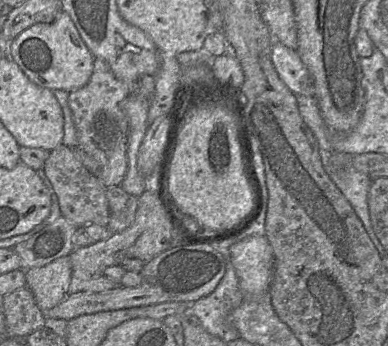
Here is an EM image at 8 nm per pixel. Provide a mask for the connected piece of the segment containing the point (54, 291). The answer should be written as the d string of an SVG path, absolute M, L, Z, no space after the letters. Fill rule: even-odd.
M69 255L43 267L25 270L26 287L33 293L42 312L52 309L68 296L71 275Z

